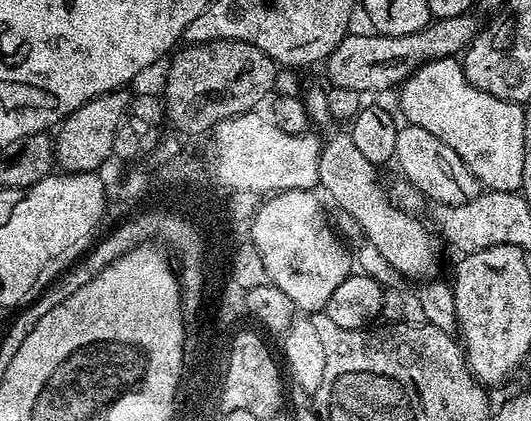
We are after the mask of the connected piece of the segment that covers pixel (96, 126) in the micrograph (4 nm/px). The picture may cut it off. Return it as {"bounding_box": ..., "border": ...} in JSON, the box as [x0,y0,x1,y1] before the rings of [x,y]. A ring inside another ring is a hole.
{"bounding_box":[53,89,131,172],"border":[[[125,89],[108,91],[106,95],[87,101],[87,105],[75,109],[75,113],[61,120],[53,139],[53,157],[62,172],[97,171],[111,159],[115,129],[119,129],[119,121],[123,121],[125,110],[129,108],[131,95],[127,92]]]}

